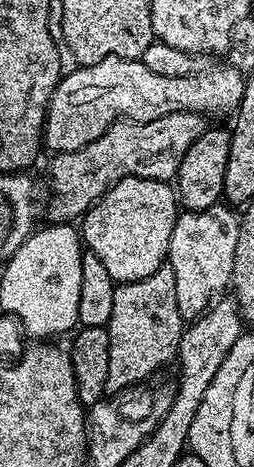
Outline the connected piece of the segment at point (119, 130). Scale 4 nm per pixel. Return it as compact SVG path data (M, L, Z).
M171 112L150 122L123 119L94 138L94 142L82 146L82 150L55 153L48 168L48 188L52 191L52 201L46 204L47 219L52 222L79 221L119 180L131 176L171 181L182 166L182 158L186 158L186 150L190 150L190 146L202 138L205 127L205 117L196 112Z

